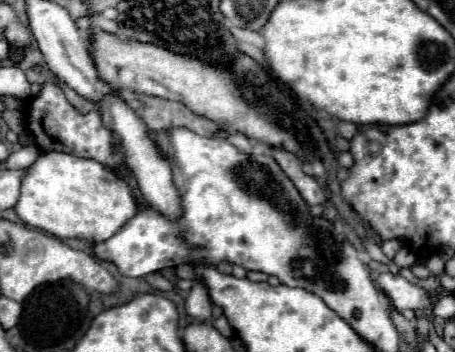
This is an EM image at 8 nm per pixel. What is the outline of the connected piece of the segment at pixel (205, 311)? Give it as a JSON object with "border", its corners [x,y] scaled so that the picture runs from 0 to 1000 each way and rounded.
{"border":[[[440,790],[426,795],[426,813],[409,847],[409,886],[435,909],[457,909],[466,892],[466,858],[462,858],[457,824]]]}

